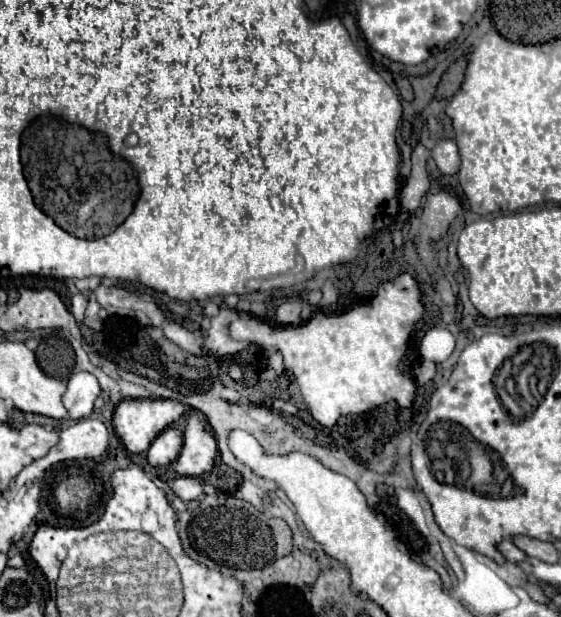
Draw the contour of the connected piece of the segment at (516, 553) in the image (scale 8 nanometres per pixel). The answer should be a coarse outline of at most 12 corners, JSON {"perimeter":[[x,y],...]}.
{"perimeter":[[511,538],[499,544],[509,562],[527,560],[525,552],[513,544]]}

